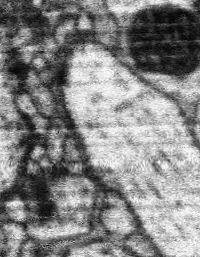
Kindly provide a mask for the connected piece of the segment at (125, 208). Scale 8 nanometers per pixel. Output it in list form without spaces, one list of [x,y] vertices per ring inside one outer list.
[[[113,190],[106,191],[100,221],[103,228],[111,234],[128,237],[140,232],[138,220],[128,202]]]

